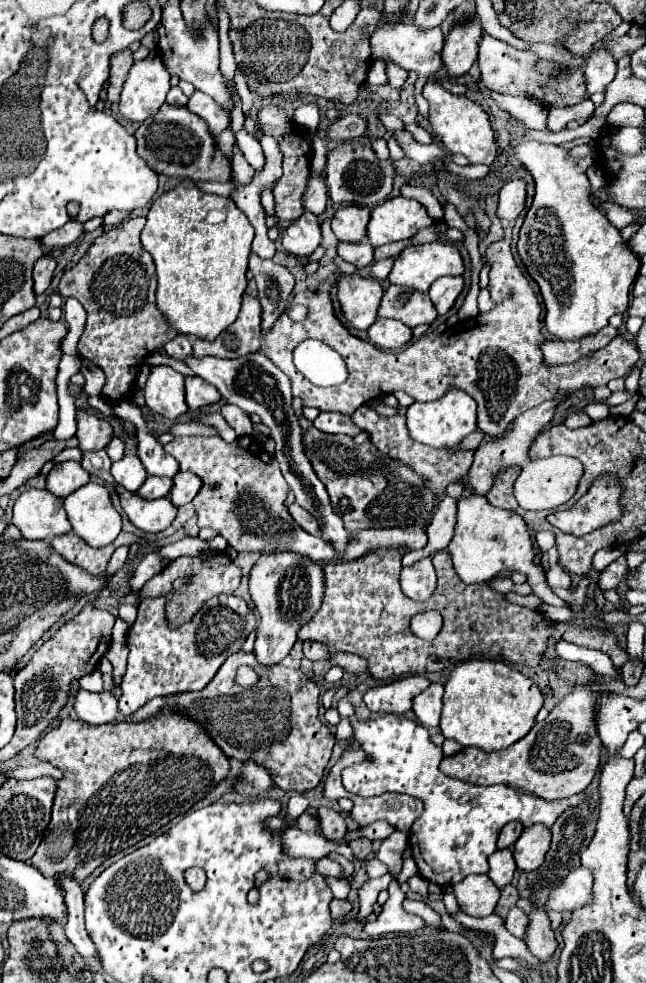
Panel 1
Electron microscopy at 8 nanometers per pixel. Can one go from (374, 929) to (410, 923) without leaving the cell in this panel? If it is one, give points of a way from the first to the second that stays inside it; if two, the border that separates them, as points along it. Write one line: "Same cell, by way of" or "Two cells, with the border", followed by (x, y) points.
Same cell, by way of (392, 925)

